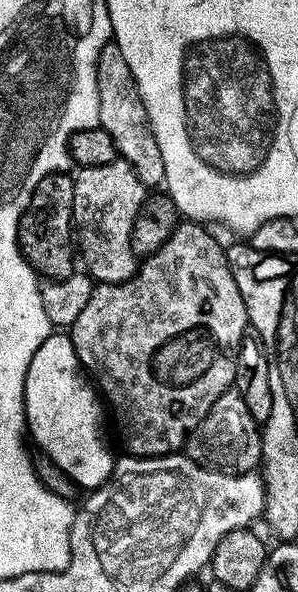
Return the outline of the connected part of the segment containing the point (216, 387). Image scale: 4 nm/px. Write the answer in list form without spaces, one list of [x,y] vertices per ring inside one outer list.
[[[225,272],[221,282],[221,290],[231,286],[231,292],[219,294],[227,294],[231,300],[147,300],[147,294],[145,300],[137,300],[132,280],[109,284],[102,289],[103,296],[91,295],[70,329],[80,365],[91,368],[102,399],[111,403],[130,455],[142,458],[178,453],[191,431],[194,433],[203,423],[218,396],[234,385],[239,347],[249,328],[247,307],[243,300],[237,300],[243,295],[233,273]]]

